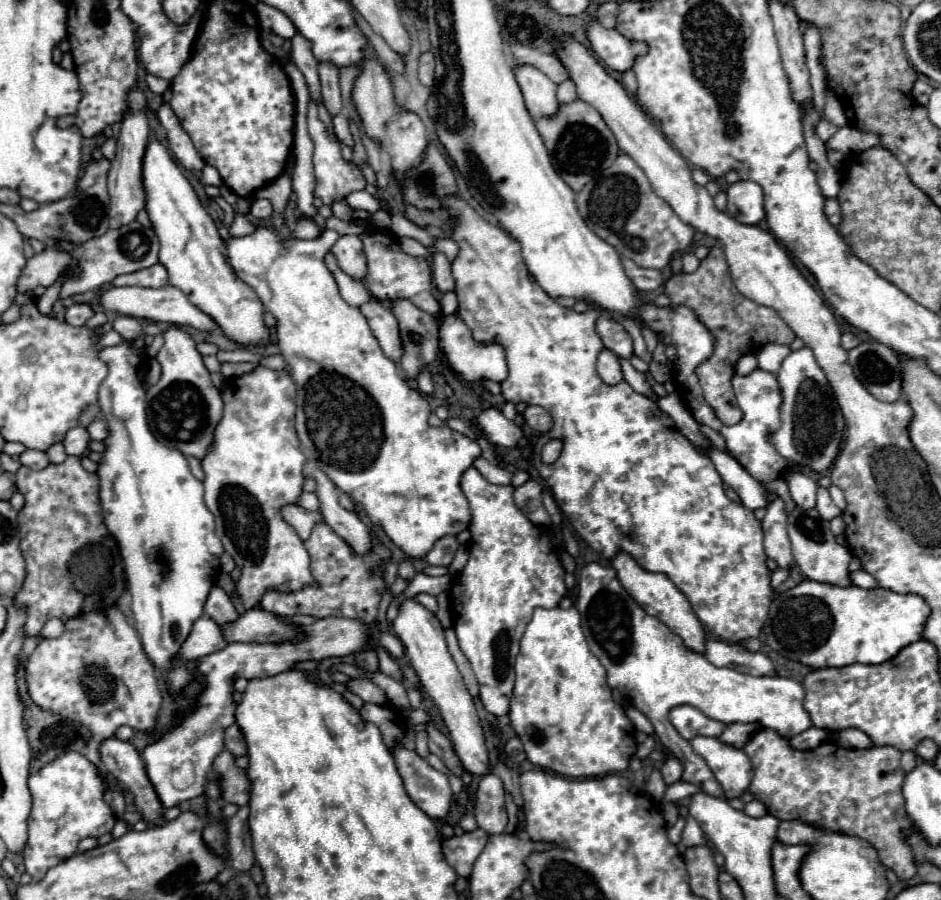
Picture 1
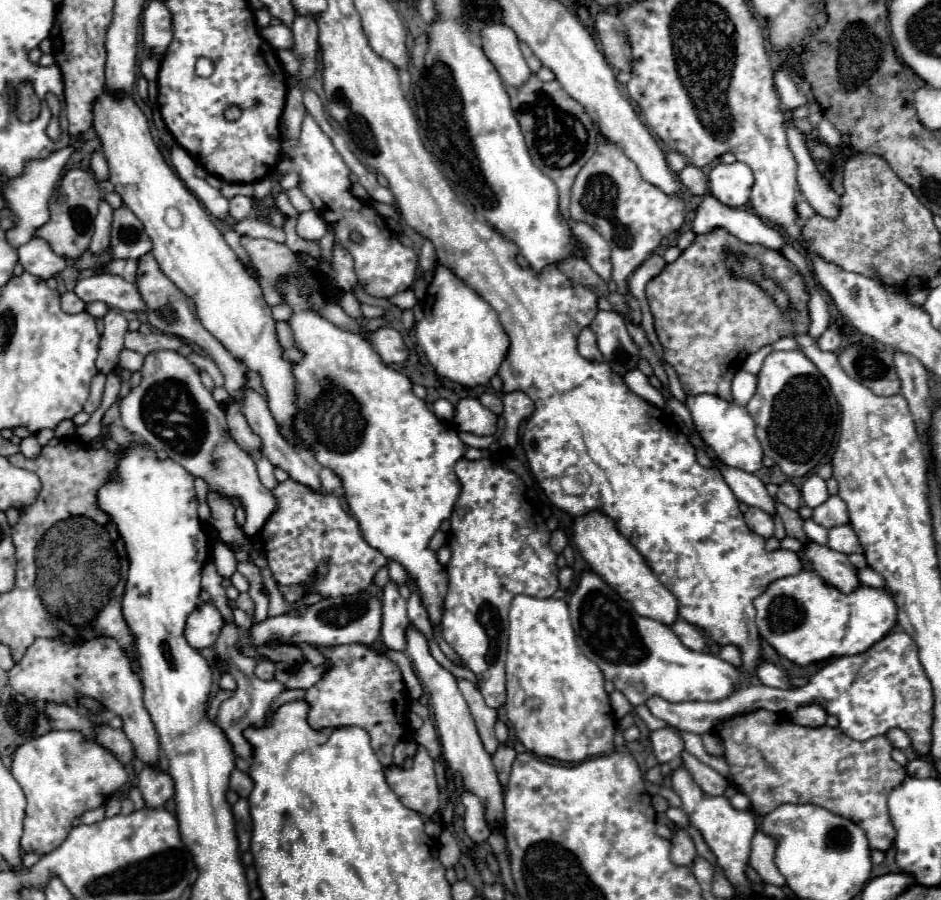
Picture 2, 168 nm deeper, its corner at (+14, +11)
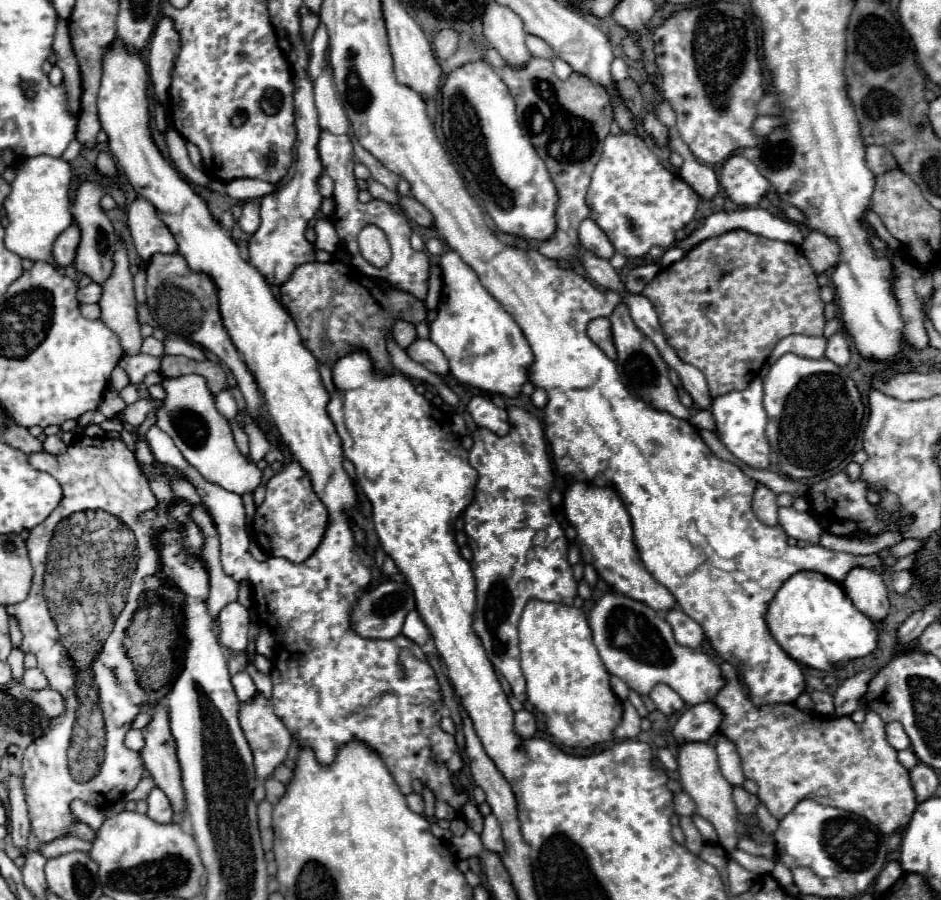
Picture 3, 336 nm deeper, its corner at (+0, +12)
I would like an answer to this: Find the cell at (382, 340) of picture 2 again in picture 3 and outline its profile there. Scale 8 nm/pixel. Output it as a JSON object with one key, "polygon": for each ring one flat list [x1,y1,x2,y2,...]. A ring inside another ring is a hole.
{"polygon":[[417,339,409,349,407,355,421,363,425,369,429,369,435,375,447,375,449,373,449,361,447,357,441,353,441,349,437,345,433,345,429,339]]}

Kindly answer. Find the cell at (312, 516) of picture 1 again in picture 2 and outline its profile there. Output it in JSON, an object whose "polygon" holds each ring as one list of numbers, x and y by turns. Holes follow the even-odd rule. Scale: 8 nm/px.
{"polygon":[[157,350,145,356,141,376,141,384,131,388,119,406,125,428,151,448,163,450,193,476,201,476,213,492,239,496,247,514,245,532,249,536,257,536,273,510,277,510,277,498,273,498,273,492,259,482,253,458,231,440,225,410,203,386,199,370,177,350]]}

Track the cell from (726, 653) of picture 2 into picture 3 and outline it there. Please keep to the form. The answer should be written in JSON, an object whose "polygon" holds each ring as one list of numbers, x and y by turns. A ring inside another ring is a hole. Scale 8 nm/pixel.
{"polygon":[[721,663,721,673,723,673,723,679,725,679,725,685,723,689,719,689,719,693,715,695,715,703,719,705,719,709,723,711,723,723,719,727,719,733,729,737,737,751,739,751,739,757,741,757,741,767,743,767,743,775,745,779,751,779,759,785,759,791,757,791,757,797,763,801,763,805,769,809,769,813,777,819,783,819,801,799,813,799,821,805,829,805,829,807,839,807,839,809,845,809,845,811,851,811,855,815,861,815,865,819,869,819,875,827,879,827,881,833,885,835,891,835,893,831,903,831,907,827,907,823,911,821,911,813,915,811,915,793,913,793,913,787,911,787,911,781,909,781,909,771,897,761,897,751,887,743,887,737,885,737,885,723,883,719,877,715,877,713,867,713,865,721,859,725,859,723,853,723,851,717,831,717,831,719,821,719,821,717,815,717,815,715,809,715,809,713,803,713,801,709,797,709,795,705,773,705,773,707,755,707,745,691,745,687,739,683,739,675,737,675,737,669,731,665,731,663]]}

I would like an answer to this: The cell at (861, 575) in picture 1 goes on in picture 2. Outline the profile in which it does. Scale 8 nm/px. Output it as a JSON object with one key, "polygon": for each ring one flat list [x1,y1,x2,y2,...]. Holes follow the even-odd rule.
{"polygon":[[861,568,861,570,857,570,857,578,859,578,859,582,861,582,863,586,875,586,875,588,883,588,883,586,885,586,883,576,877,574,877,572,871,570,871,568]]}

